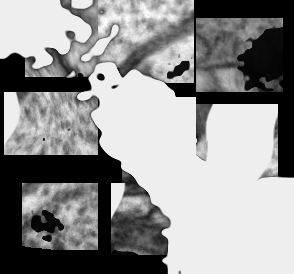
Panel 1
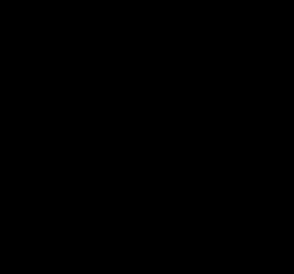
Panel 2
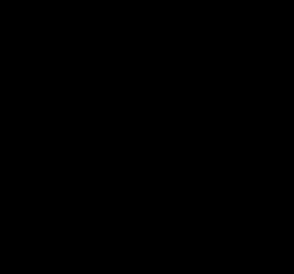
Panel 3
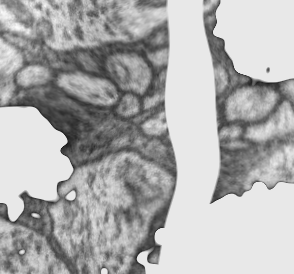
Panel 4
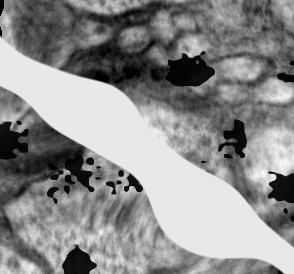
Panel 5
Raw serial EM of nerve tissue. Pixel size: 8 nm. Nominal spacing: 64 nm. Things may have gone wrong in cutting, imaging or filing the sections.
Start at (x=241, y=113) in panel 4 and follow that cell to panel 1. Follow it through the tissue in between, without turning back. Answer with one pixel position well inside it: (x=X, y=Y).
(x=239, y=84)

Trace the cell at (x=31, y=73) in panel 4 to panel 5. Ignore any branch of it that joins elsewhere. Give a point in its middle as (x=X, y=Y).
(x=94, y=34)

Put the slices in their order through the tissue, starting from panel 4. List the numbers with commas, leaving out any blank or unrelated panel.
4, 5, 1

